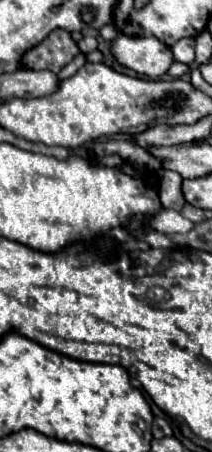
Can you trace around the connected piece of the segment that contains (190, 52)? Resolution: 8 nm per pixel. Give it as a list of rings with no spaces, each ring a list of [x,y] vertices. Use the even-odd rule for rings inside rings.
[[[179,39],[179,43],[173,45],[175,61],[191,65],[195,61],[195,39]]]

